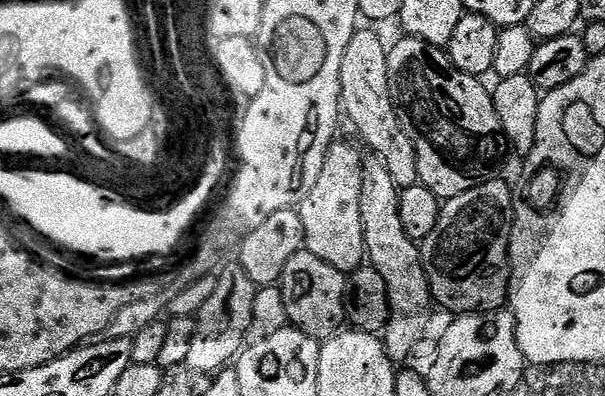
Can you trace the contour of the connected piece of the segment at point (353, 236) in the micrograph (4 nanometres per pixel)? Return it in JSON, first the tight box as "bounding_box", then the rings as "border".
{"bounding_box":[298,140,366,275],"border":[[[337,140],[324,156],[324,166],[314,183],[298,206],[304,228],[304,249],[318,255],[330,267],[348,275],[359,269],[366,261],[364,232],[362,231],[362,183],[364,164],[362,156],[352,145]]]}

